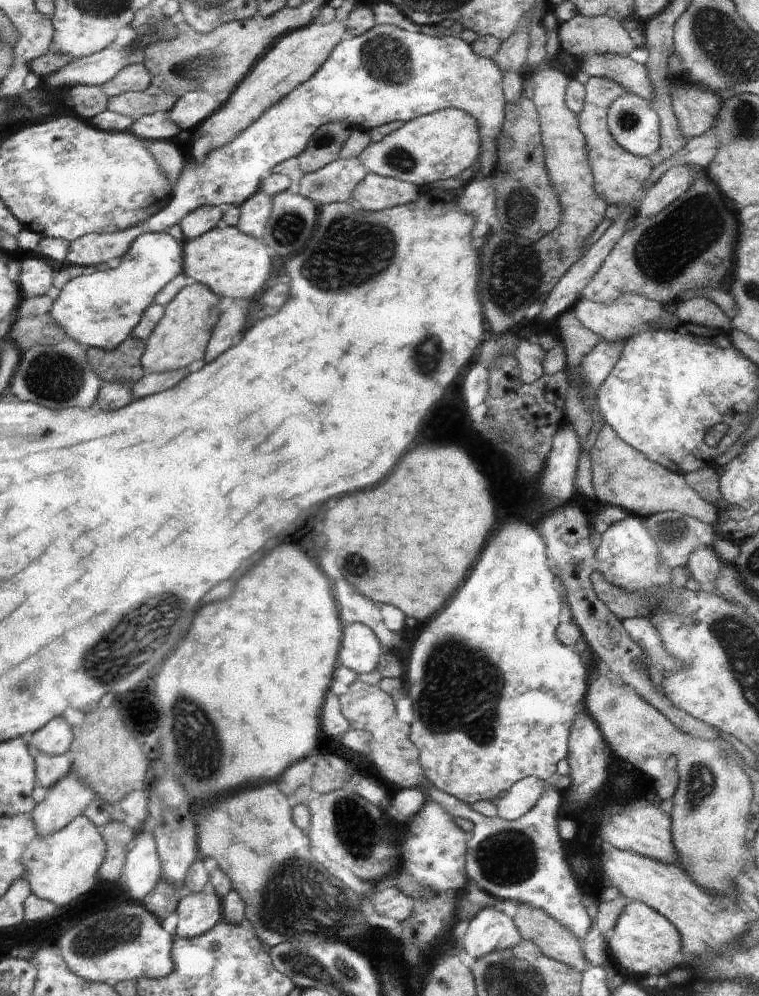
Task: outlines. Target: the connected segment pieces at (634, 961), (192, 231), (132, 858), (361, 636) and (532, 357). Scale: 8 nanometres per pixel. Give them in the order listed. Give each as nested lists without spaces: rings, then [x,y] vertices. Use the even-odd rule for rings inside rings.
[[[630,900],[620,912],[614,926],[614,934],[607,941],[607,946],[610,957],[628,976],[648,974],[651,971],[663,974],[678,966],[682,939],[678,929],[665,916],[644,902]]]
[[[212,204],[200,206],[200,208],[188,212],[179,222],[184,238],[186,241],[194,240],[194,238],[198,238],[198,236],[202,236],[205,232],[219,226],[222,215],[221,207],[212,206]]]
[[[152,830],[146,834],[136,834],[138,840],[134,848],[127,852],[124,870],[124,886],[127,896],[133,902],[142,903],[148,892],[156,886],[162,872],[162,862],[158,856],[156,840]]]
[[[348,624],[343,627],[338,665],[353,670],[356,675],[366,674],[377,668],[383,651],[382,644],[368,626]]]
[[[534,338],[519,339],[514,356],[520,366],[520,380],[524,383],[536,382],[544,374],[545,350]]]

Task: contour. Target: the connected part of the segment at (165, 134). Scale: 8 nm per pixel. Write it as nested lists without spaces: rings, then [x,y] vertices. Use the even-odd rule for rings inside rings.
[[[154,113],[134,120],[126,132],[131,132],[148,143],[150,141],[172,140],[181,130],[166,116],[166,113]]]

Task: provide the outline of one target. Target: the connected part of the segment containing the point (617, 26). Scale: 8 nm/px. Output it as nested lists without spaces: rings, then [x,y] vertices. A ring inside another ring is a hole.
[[[577,13],[566,22],[558,22],[557,29],[561,48],[578,56],[628,56],[637,48],[621,21],[607,15],[590,18]]]

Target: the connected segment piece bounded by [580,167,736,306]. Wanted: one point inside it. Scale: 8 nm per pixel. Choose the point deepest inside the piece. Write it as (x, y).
(688, 246)

